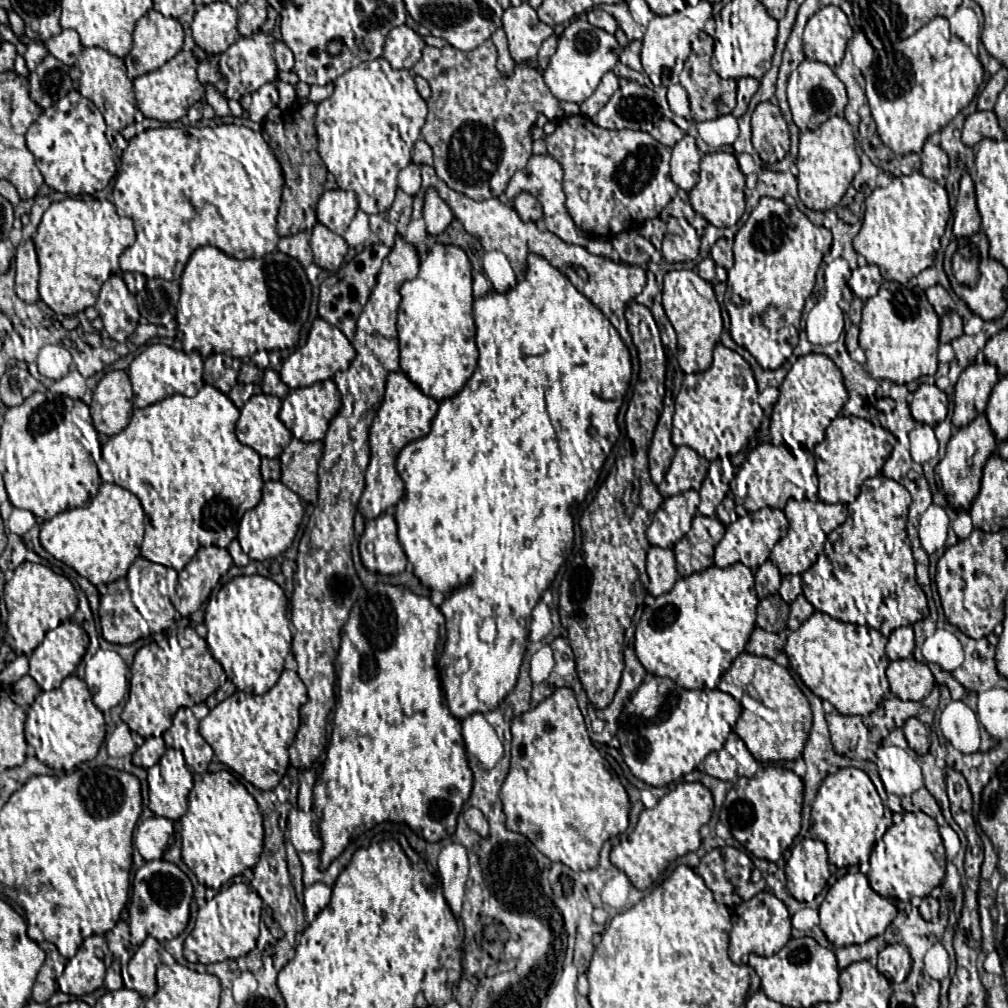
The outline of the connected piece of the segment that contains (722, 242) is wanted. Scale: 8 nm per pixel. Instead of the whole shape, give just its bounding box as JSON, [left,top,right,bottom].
[710,238,734,270]

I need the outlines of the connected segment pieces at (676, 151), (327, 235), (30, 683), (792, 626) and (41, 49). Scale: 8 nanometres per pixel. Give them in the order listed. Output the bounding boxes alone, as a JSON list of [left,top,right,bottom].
[[670,135,700,191],[310,223,348,271],[14,675,40,707],[788,595,814,631],[24,43,48,71]]

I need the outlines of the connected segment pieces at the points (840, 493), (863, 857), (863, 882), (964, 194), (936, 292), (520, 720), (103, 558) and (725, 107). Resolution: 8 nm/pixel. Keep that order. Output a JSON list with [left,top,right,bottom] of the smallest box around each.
[[788,415,892,505],[812,767,893,873],[820,873,896,947],[954,173,980,237],[926,285,956,317],[500,687,630,871],[40,483,144,585],[680,32,736,121]]

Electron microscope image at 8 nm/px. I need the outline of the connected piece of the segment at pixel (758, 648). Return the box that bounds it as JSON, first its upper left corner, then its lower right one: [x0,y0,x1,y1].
[746,627,782,659]

